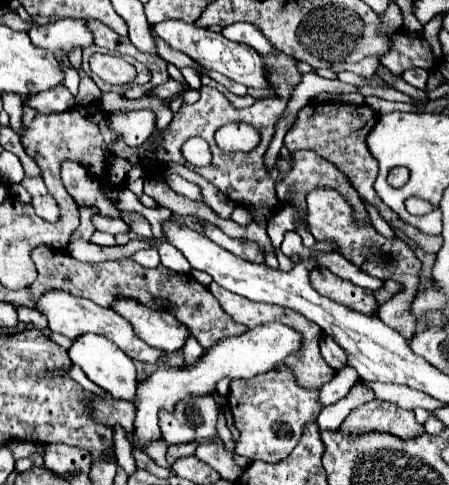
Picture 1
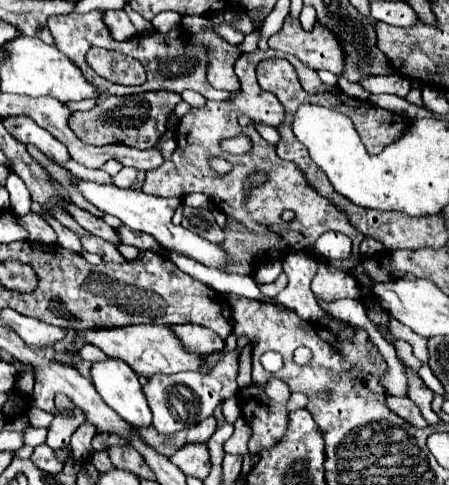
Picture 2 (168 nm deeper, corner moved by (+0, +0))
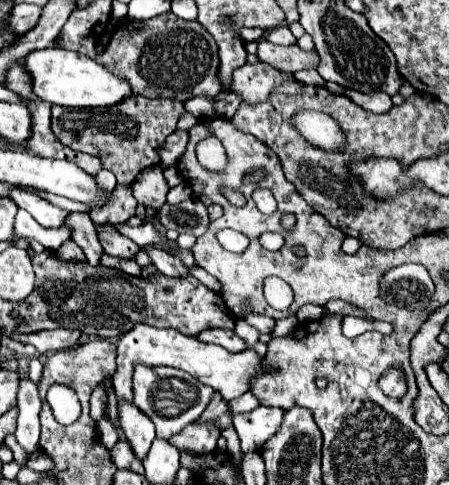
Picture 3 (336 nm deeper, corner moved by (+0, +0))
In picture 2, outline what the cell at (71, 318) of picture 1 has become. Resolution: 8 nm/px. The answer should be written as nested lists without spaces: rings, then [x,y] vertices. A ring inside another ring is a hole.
[[[133,325],[115,329],[93,329],[77,333],[85,343],[93,343],[107,353],[107,357],[127,363],[139,377],[151,377],[155,373],[179,373],[179,371],[199,371],[205,357],[191,353],[183,347],[179,337],[167,325]]]

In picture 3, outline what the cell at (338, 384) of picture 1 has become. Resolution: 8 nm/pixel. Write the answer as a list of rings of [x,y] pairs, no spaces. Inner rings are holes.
[[[263,407],[233,417],[233,427],[241,439],[241,451],[259,451],[267,439],[273,437],[273,433],[283,423],[285,411],[279,407]]]

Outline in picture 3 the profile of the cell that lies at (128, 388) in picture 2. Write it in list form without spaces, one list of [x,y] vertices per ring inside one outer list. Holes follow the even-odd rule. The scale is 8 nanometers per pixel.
[[[121,399],[117,401],[119,423],[127,435],[127,441],[133,445],[133,451],[139,459],[143,459],[155,439],[155,427],[151,419],[133,403]]]

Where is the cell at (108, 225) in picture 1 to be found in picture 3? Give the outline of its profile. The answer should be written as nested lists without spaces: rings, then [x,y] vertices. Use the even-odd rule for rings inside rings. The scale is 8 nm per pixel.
[[[149,245],[145,251],[147,251],[147,255],[151,257],[151,263],[153,263],[163,275],[169,275],[169,277],[177,275],[177,277],[181,277],[181,275],[187,275],[187,273],[189,273],[189,269],[181,263],[181,259],[175,257],[175,255],[171,255],[171,253],[167,253],[165,249],[151,247],[151,245]]]

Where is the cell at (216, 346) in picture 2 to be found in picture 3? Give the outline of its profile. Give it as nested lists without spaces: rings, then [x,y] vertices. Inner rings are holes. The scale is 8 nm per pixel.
[[[201,331],[197,335],[199,341],[205,341],[205,343],[215,343],[215,345],[221,345],[225,347],[227,351],[231,353],[239,353],[239,351],[245,351],[245,343],[241,337],[235,335],[235,331]]]

